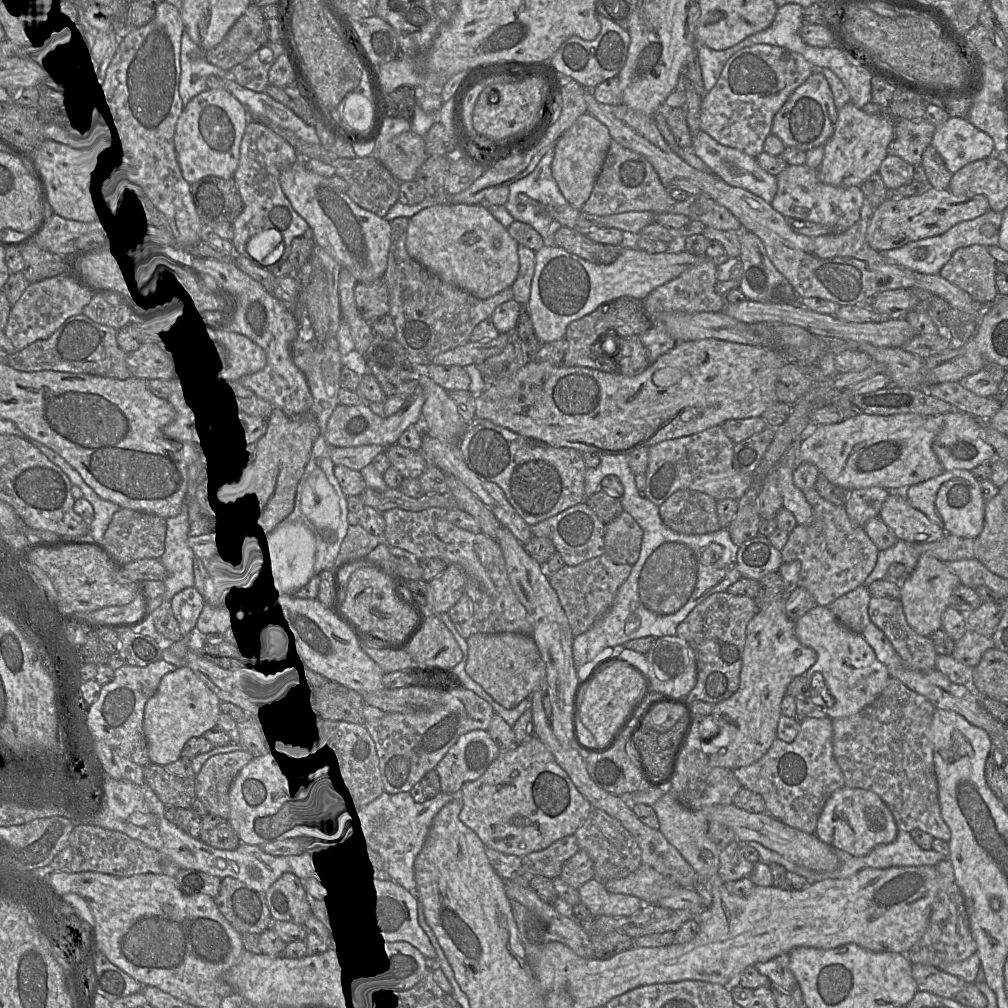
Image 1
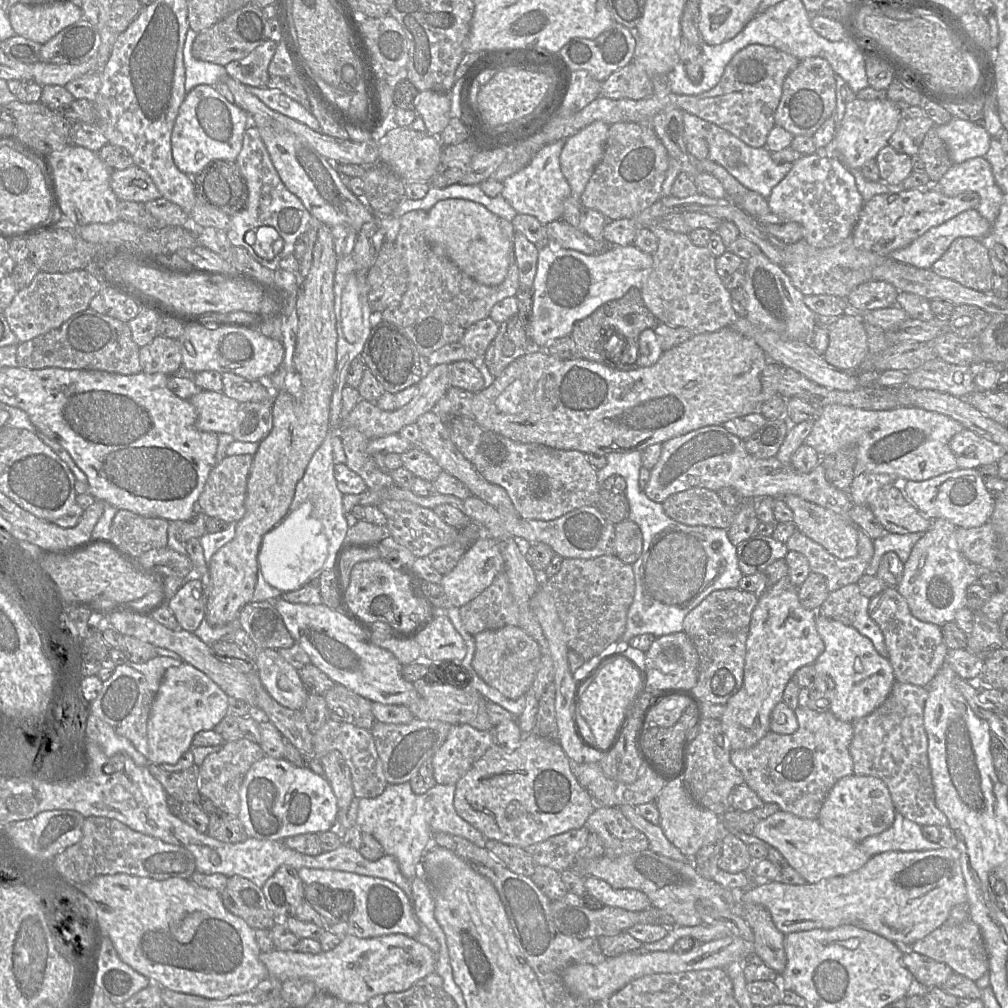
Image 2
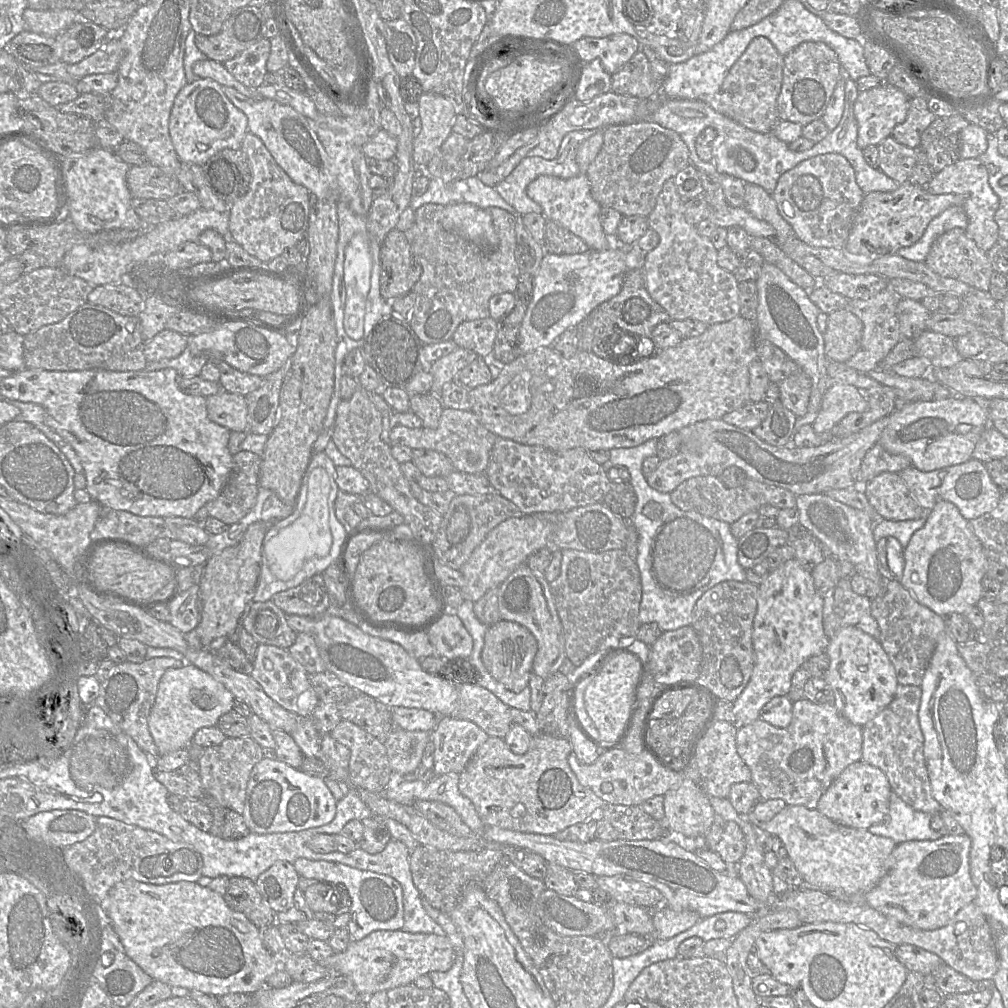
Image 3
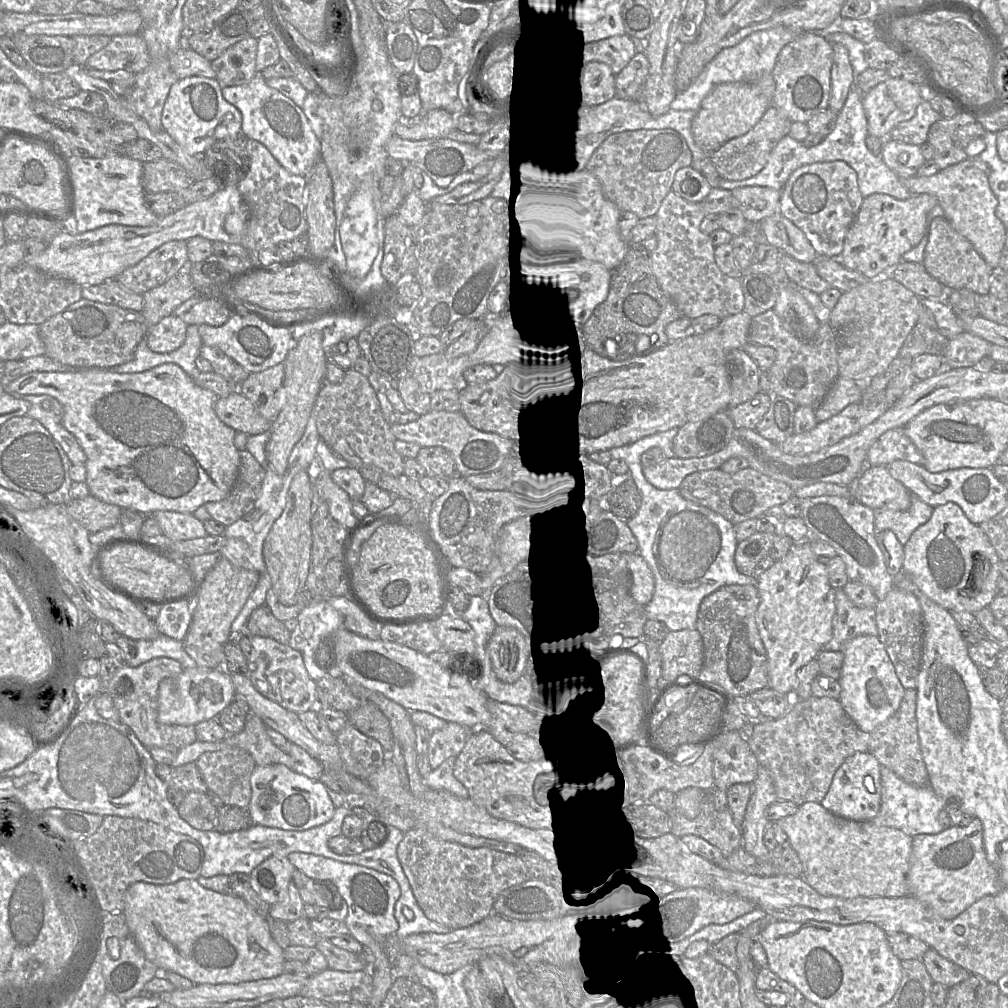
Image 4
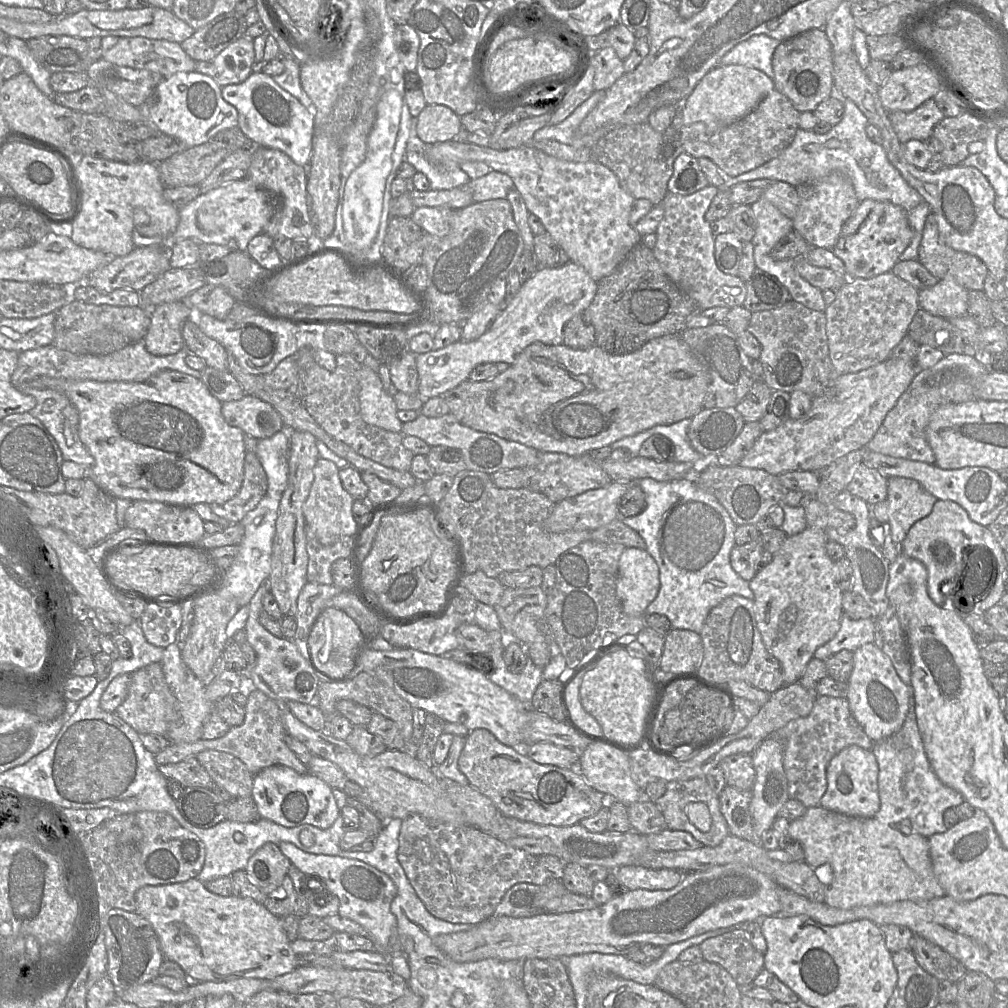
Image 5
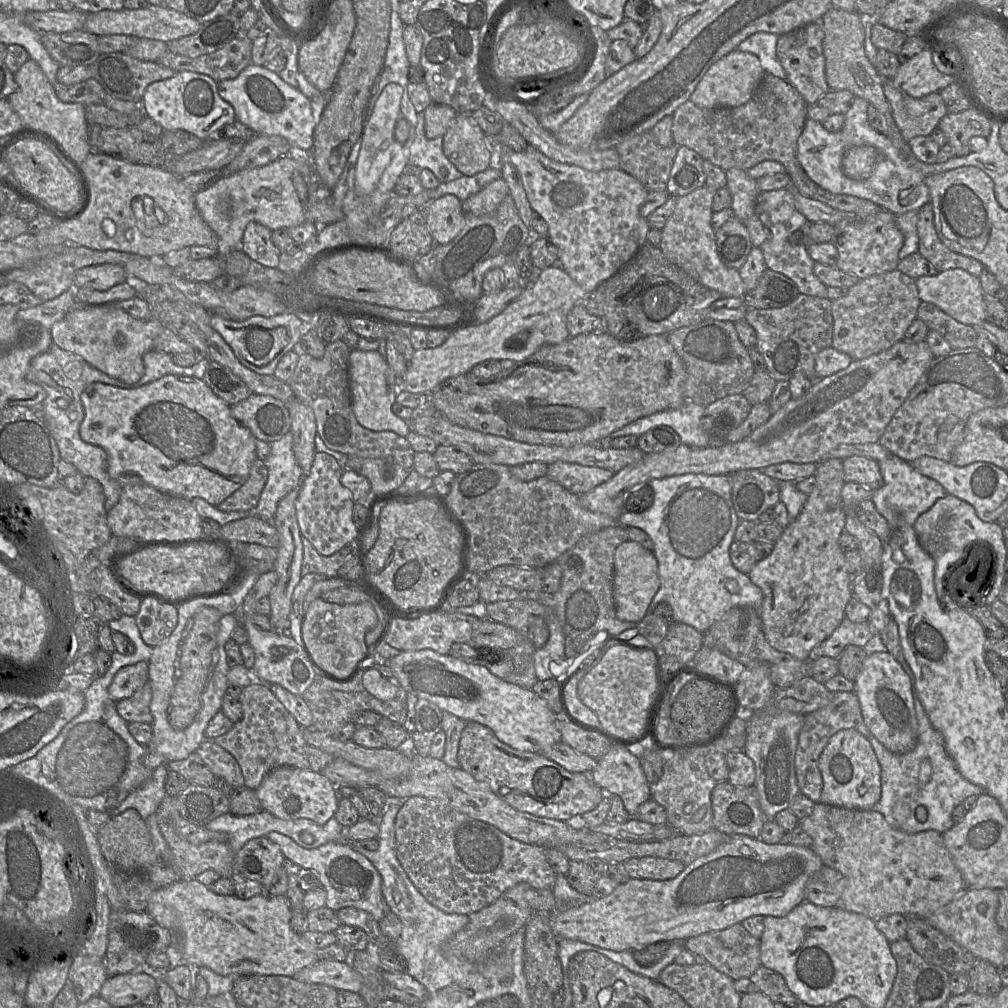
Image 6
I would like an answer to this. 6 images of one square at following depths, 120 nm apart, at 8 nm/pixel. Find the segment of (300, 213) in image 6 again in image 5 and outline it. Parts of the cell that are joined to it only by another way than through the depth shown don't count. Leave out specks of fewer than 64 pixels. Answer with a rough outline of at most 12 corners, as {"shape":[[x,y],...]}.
{"shape":[[247,177],[179,210],[169,238],[247,251],[274,213],[274,199]]}

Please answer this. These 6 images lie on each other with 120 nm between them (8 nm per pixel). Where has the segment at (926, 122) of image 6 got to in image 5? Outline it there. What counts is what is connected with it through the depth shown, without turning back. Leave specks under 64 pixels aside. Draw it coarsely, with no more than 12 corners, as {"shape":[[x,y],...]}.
{"shape":[[933,98],[889,113],[901,143],[924,141],[944,117]]}

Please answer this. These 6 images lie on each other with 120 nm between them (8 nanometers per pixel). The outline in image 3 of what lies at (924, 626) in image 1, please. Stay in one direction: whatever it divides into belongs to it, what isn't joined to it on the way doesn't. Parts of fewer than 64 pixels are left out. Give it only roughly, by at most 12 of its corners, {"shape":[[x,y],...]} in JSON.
{"shape":[[949,501],[904,549],[901,584],[941,617],[983,597],[989,560]]}

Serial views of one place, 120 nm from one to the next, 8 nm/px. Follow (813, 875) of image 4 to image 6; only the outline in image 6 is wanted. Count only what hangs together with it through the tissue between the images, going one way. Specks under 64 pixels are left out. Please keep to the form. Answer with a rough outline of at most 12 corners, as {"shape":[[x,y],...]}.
{"shape":[[823,803],[798,824],[836,904],[926,918],[967,888],[935,830]]}

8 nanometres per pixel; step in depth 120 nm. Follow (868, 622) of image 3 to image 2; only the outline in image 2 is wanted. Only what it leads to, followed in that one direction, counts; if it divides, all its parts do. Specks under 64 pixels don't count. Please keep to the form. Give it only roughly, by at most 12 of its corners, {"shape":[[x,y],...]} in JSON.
{"shape":[[857,584],[831,592],[817,613],[855,628],[888,659],[884,635]]}

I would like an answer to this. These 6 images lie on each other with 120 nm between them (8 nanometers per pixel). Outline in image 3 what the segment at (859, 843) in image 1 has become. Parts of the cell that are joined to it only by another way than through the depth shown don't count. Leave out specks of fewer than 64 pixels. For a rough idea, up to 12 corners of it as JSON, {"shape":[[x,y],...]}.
{"shape":[[862,760],[847,766],[817,810],[868,829],[889,812],[885,773]]}

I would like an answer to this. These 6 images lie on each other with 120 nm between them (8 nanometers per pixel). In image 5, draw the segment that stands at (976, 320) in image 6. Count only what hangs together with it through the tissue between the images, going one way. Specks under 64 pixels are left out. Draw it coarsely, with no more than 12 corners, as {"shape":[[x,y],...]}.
{"shape":[[942,279],[919,306],[946,319],[967,315],[968,290]]}

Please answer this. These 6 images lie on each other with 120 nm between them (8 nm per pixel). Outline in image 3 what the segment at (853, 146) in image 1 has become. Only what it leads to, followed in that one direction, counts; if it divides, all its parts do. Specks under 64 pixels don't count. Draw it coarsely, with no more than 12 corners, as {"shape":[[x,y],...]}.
{"shape":[[883,82],[854,103],[861,150],[907,117],[910,98]]}

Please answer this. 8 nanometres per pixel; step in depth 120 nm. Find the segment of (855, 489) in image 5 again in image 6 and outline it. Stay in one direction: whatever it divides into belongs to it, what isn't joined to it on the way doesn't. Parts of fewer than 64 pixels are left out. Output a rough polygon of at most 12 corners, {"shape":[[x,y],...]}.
{"shape":[[862,456],[843,459],[845,482],[872,493],[884,484],[879,463]]}

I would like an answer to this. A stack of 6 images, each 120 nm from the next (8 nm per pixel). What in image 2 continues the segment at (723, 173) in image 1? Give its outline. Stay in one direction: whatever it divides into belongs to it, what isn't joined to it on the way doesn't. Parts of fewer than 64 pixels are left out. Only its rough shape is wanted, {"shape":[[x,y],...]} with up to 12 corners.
{"shape":[[683,112],[683,137],[768,199],[793,163],[777,164],[719,126]]}

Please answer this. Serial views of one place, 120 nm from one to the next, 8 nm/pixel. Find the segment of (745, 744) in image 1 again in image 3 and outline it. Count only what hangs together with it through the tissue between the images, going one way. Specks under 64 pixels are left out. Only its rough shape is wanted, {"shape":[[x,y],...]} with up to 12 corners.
{"shape":[[795,559],[758,586],[737,727],[826,652],[824,597]]}

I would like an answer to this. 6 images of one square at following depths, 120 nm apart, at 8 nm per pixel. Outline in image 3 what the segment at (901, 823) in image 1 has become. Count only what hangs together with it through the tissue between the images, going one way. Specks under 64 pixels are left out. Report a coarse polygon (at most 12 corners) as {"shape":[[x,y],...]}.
{"shape":[[898,684],[862,727],[861,760],[913,809],[936,815],[918,718]]}

